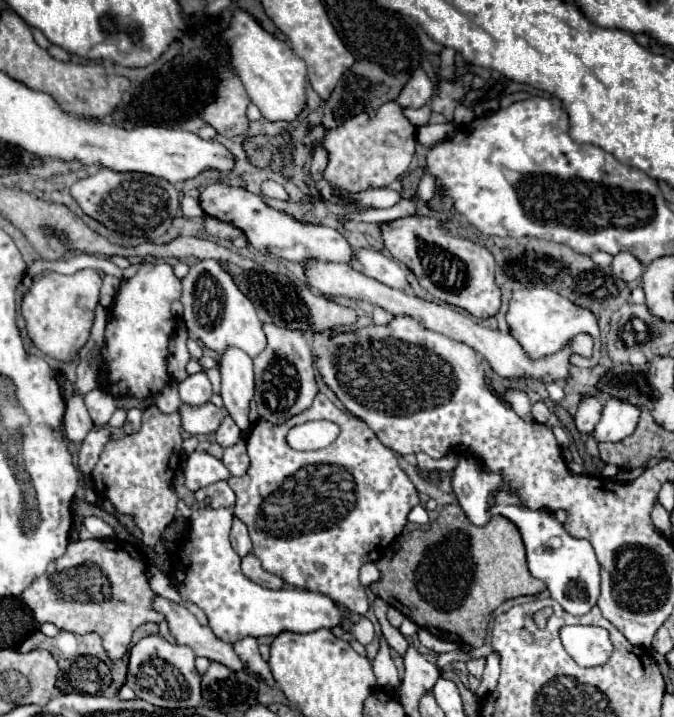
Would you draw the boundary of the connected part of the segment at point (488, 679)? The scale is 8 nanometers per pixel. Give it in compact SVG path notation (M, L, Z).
M492 653L488 659L486 659L486 669L484 669L484 675L480 679L480 687L478 687L478 697L484 697L486 693L492 693L496 689L496 683L498 683L498 677L500 677L500 663L498 663L498 655Z

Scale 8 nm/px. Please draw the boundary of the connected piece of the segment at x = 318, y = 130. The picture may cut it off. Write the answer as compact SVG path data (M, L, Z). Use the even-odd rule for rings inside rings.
M390 101L382 105L376 113L360 113L348 119L336 129L326 131L324 127L314 127L306 133L304 143L324 145L330 153L324 179L336 187L386 187L402 173L408 171L416 147L416 127L404 117L402 109Z

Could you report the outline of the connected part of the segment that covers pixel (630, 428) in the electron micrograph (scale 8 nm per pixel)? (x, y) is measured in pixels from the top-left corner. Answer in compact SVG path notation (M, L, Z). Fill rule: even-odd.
M608 399L608 403L602 409L600 423L594 429L594 439L596 443L600 441L622 441L624 437L630 437L638 425L640 409L618 401L618 399Z

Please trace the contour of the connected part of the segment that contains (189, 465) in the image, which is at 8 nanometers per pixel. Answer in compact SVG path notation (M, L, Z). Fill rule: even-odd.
M194 451L188 461L186 461L186 487L194 493L202 487L208 487L216 481L228 481L230 479L230 471L226 469L226 465L222 461L218 461L216 457L208 455L208 453L198 453Z

